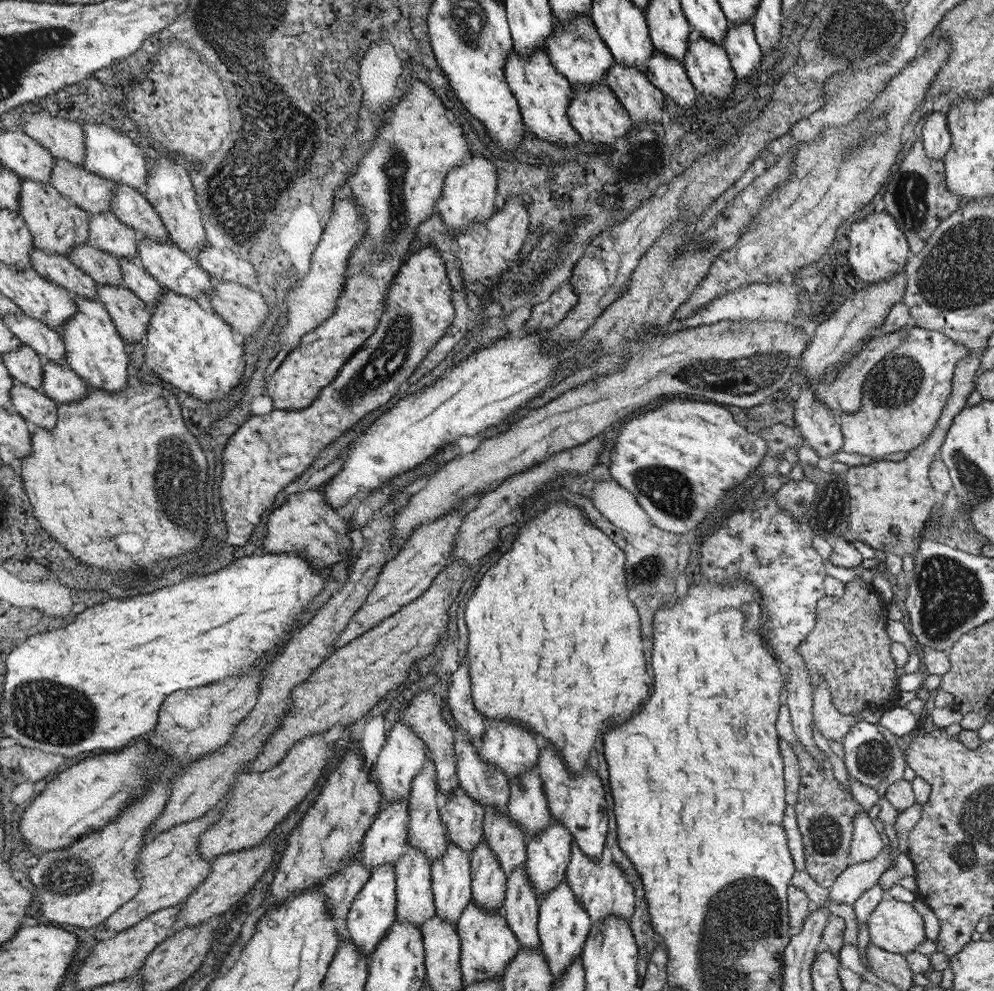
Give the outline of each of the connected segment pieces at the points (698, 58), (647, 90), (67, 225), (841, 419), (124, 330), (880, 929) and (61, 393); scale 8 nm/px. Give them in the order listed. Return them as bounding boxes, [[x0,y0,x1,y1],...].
[[685,36,733,104],[603,64,663,124],[19,180,89,256],[793,326,969,462],[97,284,151,342],[867,898,927,956],[41,360,89,406]]

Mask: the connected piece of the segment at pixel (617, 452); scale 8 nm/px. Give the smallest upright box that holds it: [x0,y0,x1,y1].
[609,398,769,534]

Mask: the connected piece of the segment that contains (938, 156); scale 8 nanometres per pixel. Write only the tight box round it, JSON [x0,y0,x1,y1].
[921,112,951,160]

